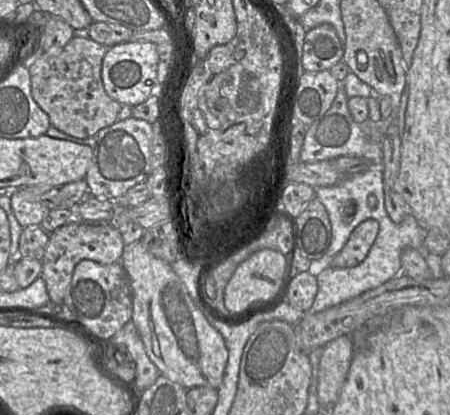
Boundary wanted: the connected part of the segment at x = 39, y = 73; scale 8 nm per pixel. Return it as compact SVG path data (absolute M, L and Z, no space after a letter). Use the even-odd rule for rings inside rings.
M73 37L64 47L51 48L25 65L30 73L34 101L59 131L86 139L118 121L122 105L106 93L101 76L107 50L90 38Z

